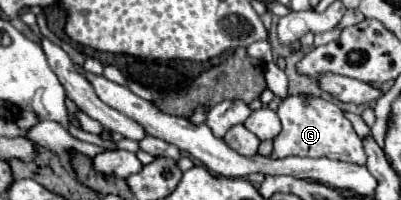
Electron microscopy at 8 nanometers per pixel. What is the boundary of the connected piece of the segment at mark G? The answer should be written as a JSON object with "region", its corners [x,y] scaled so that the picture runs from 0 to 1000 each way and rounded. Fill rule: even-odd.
{"region":[[[778,475],[713,485],[708,515],[693,535],[693,585],[703,605],[703,665],[683,695],[683,745],[673,765],[678,795],[748,775],[748,785],[823,785],[888,825],[913,815],[913,765],[903,745],[898,685],[888,675],[878,615],[858,585],[853,545],[828,505]]]}

